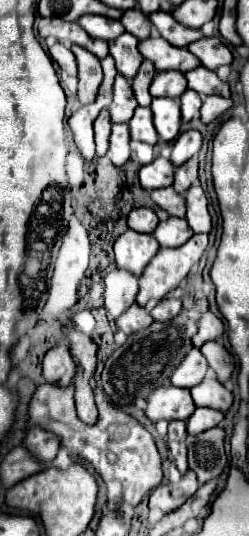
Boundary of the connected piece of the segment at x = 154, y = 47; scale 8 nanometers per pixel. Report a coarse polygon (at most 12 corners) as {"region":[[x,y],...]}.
{"region":[[162,37],[140,41],[140,53],[158,71],[200,67],[186,47]]}

